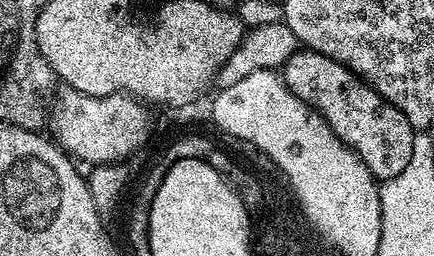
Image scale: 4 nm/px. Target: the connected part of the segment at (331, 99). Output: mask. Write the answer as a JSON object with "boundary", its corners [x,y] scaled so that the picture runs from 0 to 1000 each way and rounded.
{"boundary":[[[689,188],[652,246],[647,301],[675,375],[691,383],[728,445],[742,445],[765,516],[841,637],[876,715],[917,688],[942,641],[961,512],[912,414],[896,406],[896,391],[880,383],[802,258],[728,195]]]}

